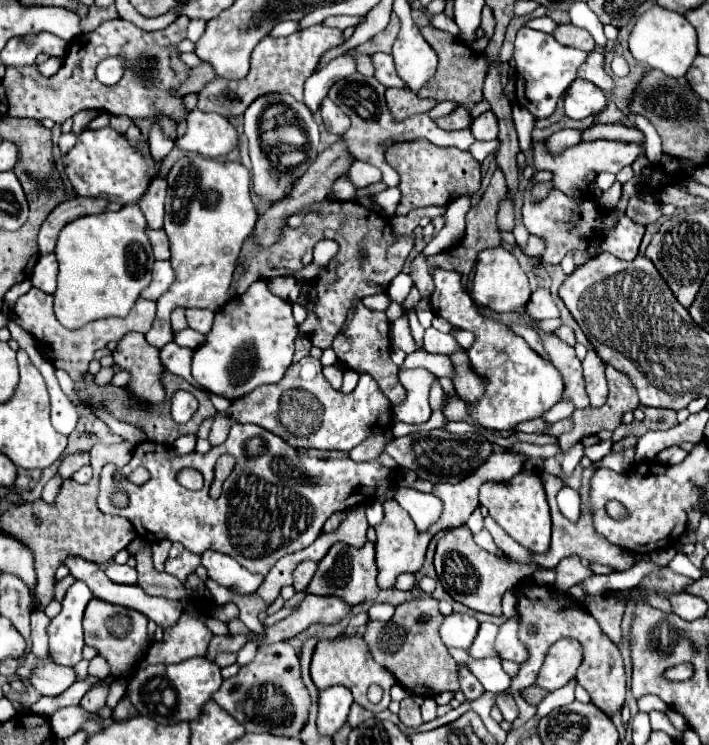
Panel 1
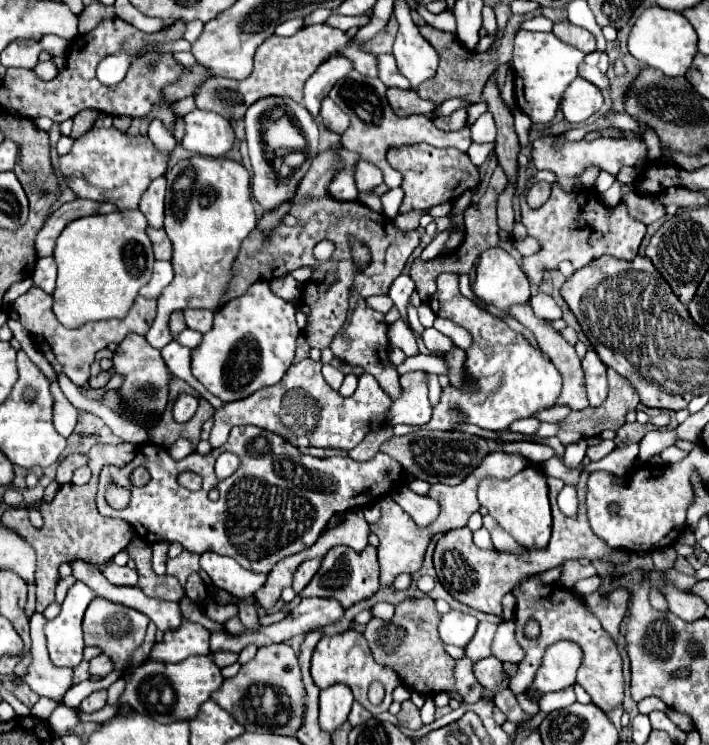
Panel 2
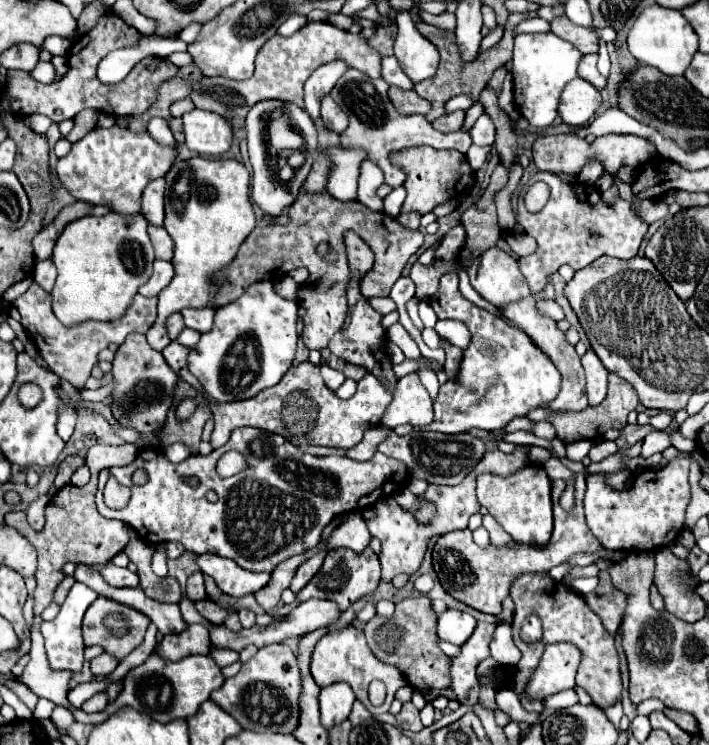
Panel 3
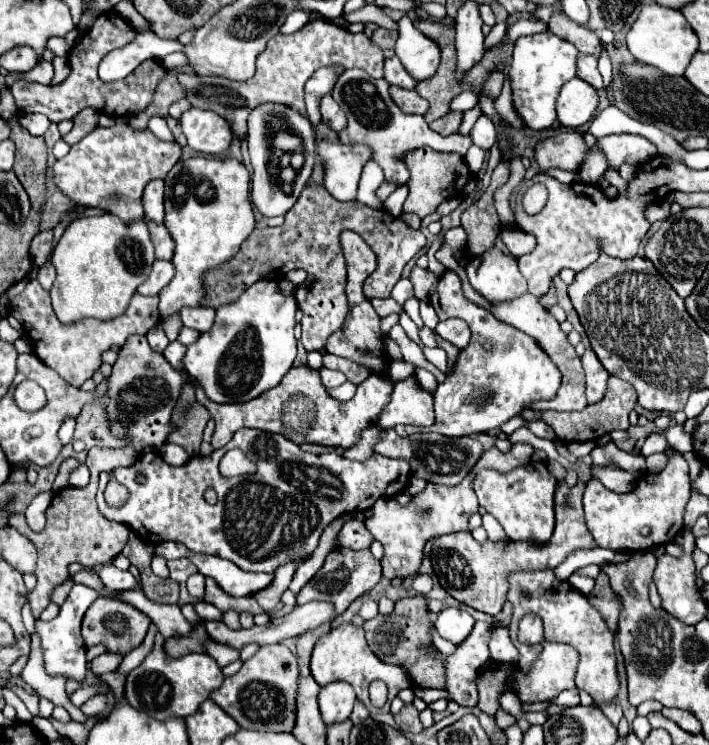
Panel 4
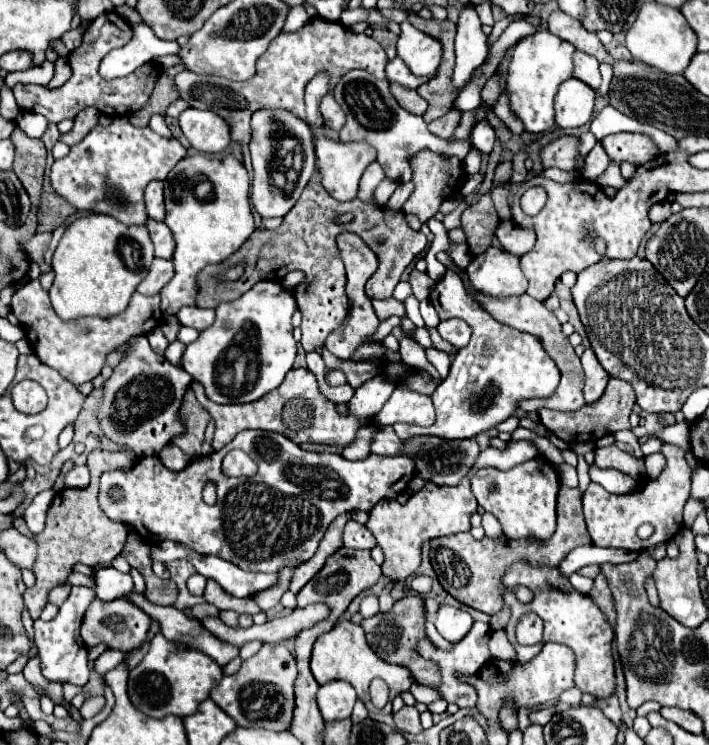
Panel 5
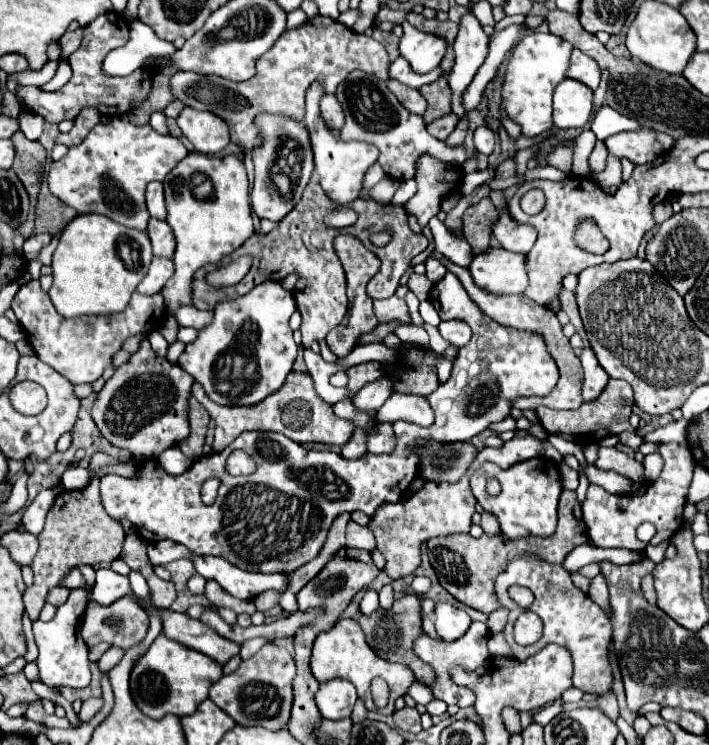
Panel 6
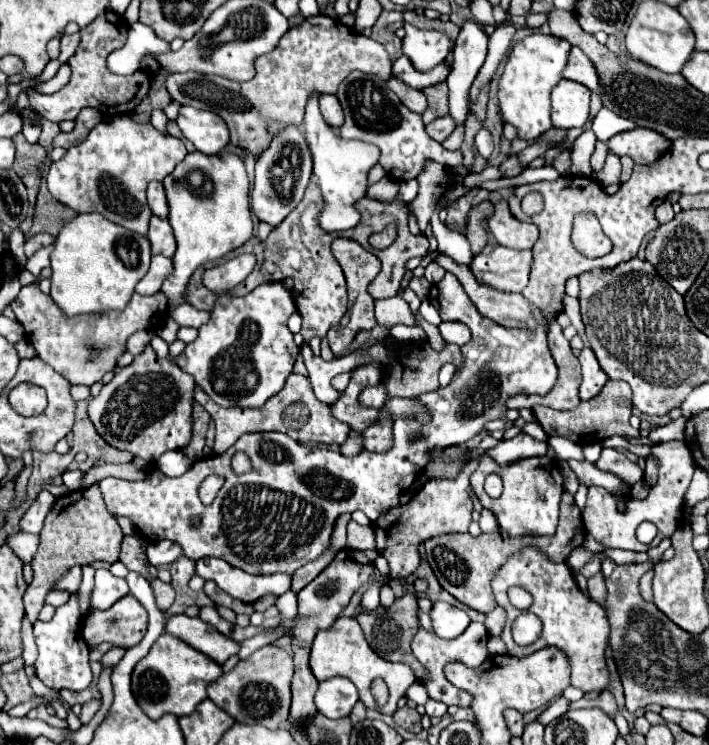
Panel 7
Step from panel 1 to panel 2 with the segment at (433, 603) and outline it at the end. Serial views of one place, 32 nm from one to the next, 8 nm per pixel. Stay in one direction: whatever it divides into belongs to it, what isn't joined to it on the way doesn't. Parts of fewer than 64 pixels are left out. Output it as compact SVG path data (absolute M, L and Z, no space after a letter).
M410 598L396 606L396 614L390 622L372 618L366 624L364 638L368 640L374 660L392 668L406 688L422 696L434 696L438 692L456 690L456 680L452 676L456 660L444 650L444 642L438 636L438 624L440 614L432 598Z

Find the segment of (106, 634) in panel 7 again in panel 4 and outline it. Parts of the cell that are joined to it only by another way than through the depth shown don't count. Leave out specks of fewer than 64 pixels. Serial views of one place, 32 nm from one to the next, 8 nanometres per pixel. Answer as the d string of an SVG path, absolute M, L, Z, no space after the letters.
M100 596L86 610L86 616L82 622L82 638L88 648L94 644L102 644L102 646L106 646L108 652L116 652L120 656L126 656L130 650L134 650L136 646L142 644L148 626L150 626L150 618L146 614L142 614L140 610L132 608L126 602Z

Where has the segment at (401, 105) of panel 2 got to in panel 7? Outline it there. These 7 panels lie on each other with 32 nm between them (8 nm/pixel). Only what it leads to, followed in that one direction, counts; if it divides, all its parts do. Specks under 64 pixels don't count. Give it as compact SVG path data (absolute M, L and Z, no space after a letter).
M390 78L390 80L388 80L388 88L390 88L392 92L396 92L396 96L400 98L400 102L402 102L408 110L412 110L412 112L416 112L416 114L422 114L422 112L426 110L426 98L424 98L424 94L422 94L420 90L408 88L404 82L400 82L400 80L396 80L396 78Z

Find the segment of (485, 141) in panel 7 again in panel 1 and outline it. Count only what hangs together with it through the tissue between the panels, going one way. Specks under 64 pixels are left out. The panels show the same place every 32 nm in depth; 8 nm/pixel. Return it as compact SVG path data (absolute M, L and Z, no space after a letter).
M492 110L480 114L472 126L470 126L472 134L476 136L476 140L492 140L498 136L498 124L496 124L496 114Z

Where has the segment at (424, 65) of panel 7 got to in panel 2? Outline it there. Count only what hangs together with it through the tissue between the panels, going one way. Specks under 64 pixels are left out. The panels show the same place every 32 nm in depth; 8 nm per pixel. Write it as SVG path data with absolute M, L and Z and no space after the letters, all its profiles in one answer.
M396 4L394 16L398 18L400 30L394 42L394 58L398 64L398 70L404 78L408 78L412 90L418 90L418 86L432 78L438 68L438 54L436 50L420 36L418 26L412 22L410 6L408 4Z

